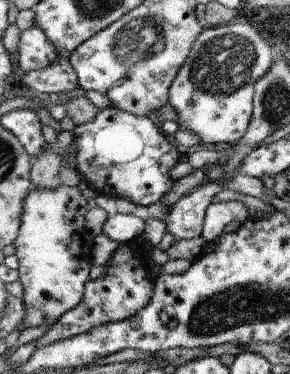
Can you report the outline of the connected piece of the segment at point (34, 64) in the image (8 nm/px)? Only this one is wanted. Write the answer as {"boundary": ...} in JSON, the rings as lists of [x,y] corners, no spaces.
{"boundary":[[[36,25],[21,31],[17,52],[19,65],[26,73],[46,68],[46,65],[55,63],[57,59],[54,46],[47,42],[46,35]]]}

